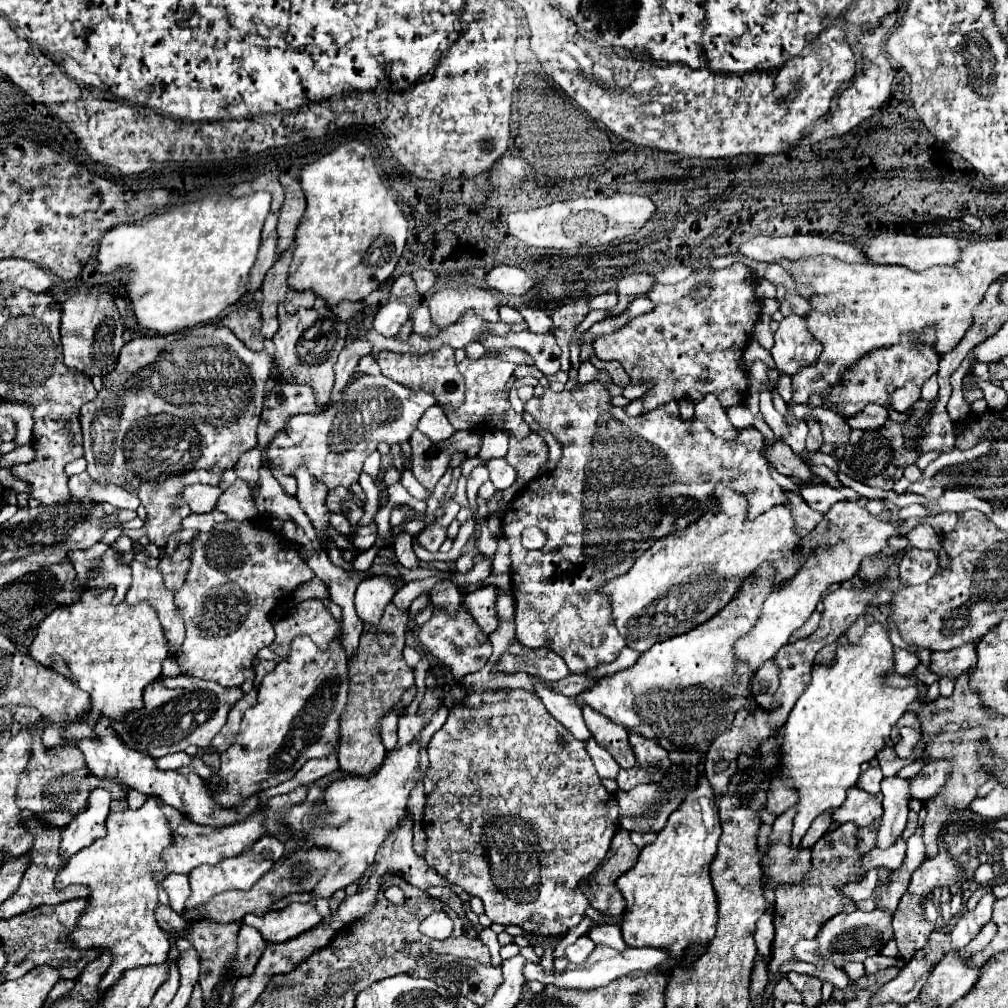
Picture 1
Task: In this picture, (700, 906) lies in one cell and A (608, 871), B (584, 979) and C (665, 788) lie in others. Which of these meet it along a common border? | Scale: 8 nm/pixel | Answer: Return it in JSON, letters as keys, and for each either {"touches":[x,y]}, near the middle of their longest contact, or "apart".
{"A":{"touches":[619,877]},"B":{"touches":[655,948]},"C":{"touches":[680,804]}}

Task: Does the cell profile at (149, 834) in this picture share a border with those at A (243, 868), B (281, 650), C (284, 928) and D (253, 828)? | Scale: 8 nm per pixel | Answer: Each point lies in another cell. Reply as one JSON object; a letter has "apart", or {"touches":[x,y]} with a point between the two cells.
{"A":"apart","B":"apart","C":"apart","D":{"touches":[163,851]}}

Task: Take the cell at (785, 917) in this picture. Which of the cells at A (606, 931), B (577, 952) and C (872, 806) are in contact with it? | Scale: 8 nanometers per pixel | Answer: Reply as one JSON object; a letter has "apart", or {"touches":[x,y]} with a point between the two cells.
{"A":"apart","B":"apart","C":{"touches":[851,822]}}

